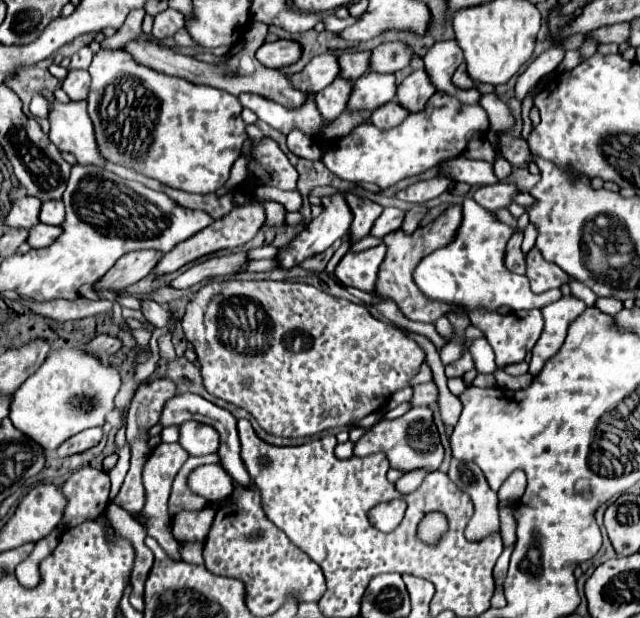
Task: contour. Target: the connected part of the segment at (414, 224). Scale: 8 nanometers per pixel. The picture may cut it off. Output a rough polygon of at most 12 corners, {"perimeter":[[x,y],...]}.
{"perimeter":[[421,204],[406,213],[401,229],[412,234],[427,211]]}

